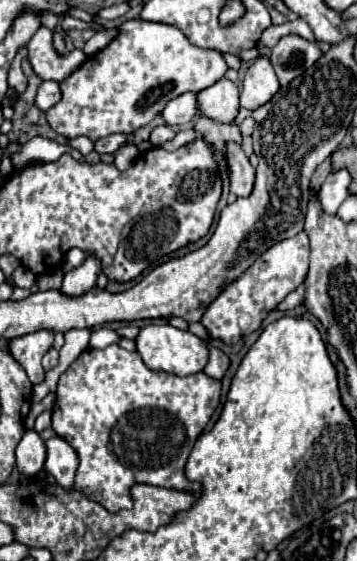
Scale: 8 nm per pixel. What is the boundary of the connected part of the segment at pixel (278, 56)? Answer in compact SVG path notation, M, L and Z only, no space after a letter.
M288 34L282 36L280 42L272 48L270 62L278 74L280 84L286 86L296 76L300 76L306 68L310 68L320 56L322 50L316 46L316 42L310 42L296 34Z

